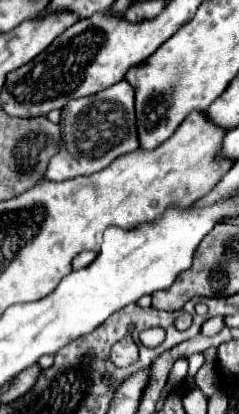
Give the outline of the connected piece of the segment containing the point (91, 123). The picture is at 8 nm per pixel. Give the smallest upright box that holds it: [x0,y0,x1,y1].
[43,81,137,181]

